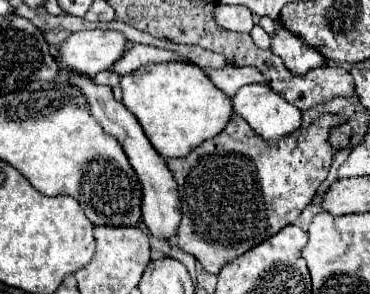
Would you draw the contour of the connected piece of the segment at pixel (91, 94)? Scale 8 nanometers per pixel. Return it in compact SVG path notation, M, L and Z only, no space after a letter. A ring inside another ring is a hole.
M64 72L68 82L72 86L76 86L88 102L90 114L100 122L100 126L104 128L104 132L112 134L116 140L120 140L120 146L124 148L138 180L142 186L142 220L148 226L148 230L158 236L158 238L172 238L178 224L180 224L180 198L178 198L178 190L176 190L176 180L172 176L172 172L168 170L164 158L152 148L152 144L148 142L142 126L138 124L138 120L134 118L134 114L128 112L128 108L122 102L116 102L112 96L112 90L106 86L98 86L94 84L94 80L90 76L78 76L78 72Z

